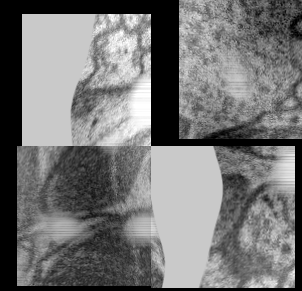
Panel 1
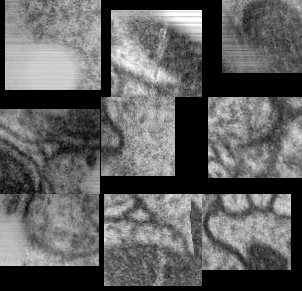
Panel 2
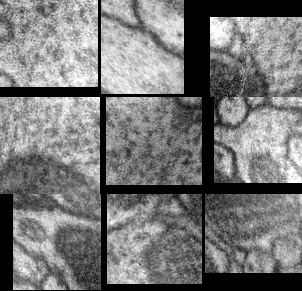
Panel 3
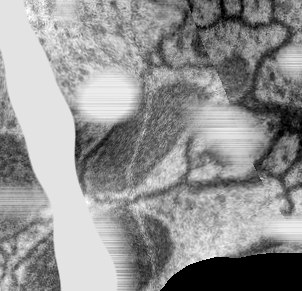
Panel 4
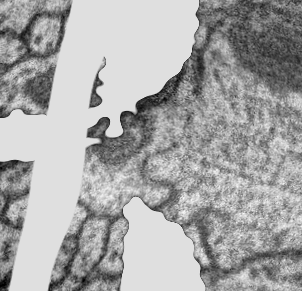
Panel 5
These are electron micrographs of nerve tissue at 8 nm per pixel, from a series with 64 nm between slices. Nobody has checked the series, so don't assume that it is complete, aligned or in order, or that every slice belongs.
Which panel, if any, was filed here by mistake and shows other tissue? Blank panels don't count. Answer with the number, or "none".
none

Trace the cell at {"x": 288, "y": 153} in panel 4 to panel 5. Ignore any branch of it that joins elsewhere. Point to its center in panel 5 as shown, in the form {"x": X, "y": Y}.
{"x": 9, "y": 48}

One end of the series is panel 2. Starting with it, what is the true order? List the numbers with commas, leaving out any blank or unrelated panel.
2, 1, 4, 3, 5

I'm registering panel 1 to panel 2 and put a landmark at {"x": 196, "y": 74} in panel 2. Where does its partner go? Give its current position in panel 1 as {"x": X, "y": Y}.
{"x": 93, "y": 248}

